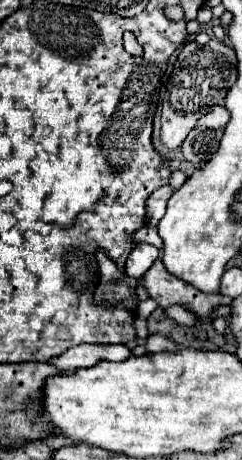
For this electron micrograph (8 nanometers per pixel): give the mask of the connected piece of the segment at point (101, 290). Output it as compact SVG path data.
M97 252L97 262L99 262L99 272L101 272L101 282L97 286L97 292L95 292L95 300L97 302L103 302L103 300L109 300L109 302L123 302L125 308L129 310L135 310L139 300L137 300L137 294L135 294L135 278L123 274L117 264L113 264L105 252Z

